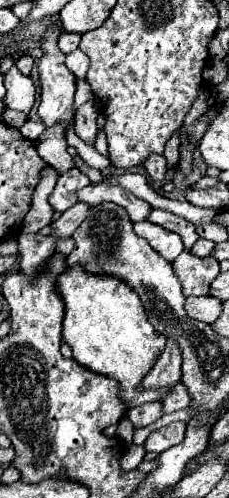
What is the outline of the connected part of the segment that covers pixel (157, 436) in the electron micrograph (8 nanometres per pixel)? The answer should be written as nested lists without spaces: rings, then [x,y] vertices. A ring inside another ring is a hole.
[[[171,423],[171,425],[161,427],[151,433],[145,441],[145,449],[153,451],[153,453],[161,453],[161,451],[181,443],[183,437],[185,437],[185,423]]]

